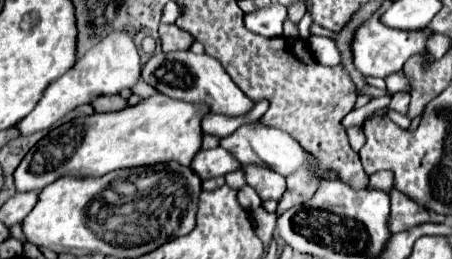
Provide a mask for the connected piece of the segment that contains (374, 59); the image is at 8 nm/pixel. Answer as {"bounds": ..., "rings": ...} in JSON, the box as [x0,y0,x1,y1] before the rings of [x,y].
{"bounds":[352,17,430,79],"rings":[[[376,17],[364,21],[352,39],[352,57],[354,57],[354,67],[362,73],[362,75],[372,75],[372,77],[382,77],[386,79],[388,75],[394,75],[402,69],[402,65],[406,63],[408,57],[412,57],[414,53],[422,53],[424,51],[424,43],[426,37],[430,35],[430,29],[422,29],[422,31],[400,31],[400,29],[390,29],[386,25],[382,25]]]}

